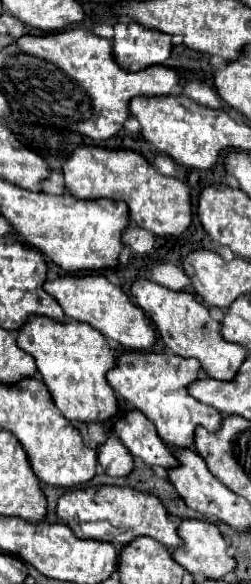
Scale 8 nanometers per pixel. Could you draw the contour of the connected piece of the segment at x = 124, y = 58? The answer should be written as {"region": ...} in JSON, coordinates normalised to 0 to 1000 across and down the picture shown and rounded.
{"region":[[[558,39],[454,43],[454,94],[502,122],[558,122],[653,108],[685,91],[685,63]]]}

